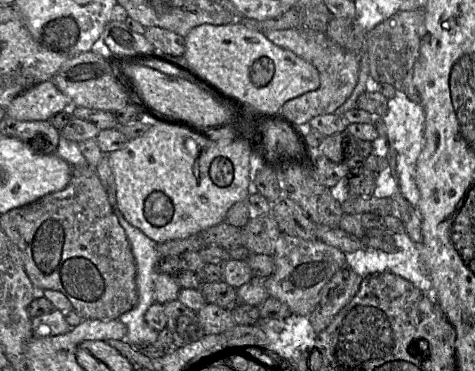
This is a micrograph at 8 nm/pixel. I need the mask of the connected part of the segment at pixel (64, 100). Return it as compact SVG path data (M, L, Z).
M49 80L15 97L5 110L8 116L19 121L41 121L50 120L57 113L69 110L72 106L71 99Z

